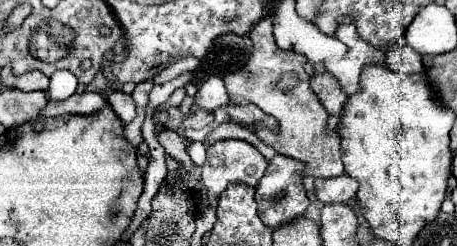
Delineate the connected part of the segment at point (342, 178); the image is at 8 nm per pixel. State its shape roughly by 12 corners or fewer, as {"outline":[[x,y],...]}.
{"outline":[[349,175],[315,179],[323,203],[351,203],[359,183]]}

